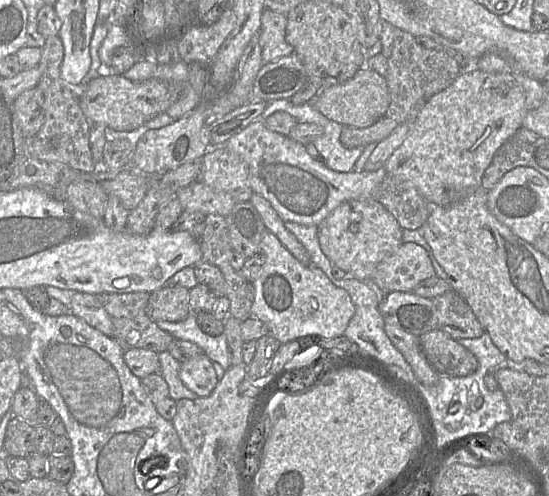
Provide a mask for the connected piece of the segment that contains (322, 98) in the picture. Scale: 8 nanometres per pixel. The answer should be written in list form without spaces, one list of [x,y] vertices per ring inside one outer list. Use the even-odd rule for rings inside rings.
[[[365,66],[348,81],[323,89],[312,101],[312,105],[328,119],[354,128],[366,128],[374,124],[384,116],[389,103],[385,77]]]

